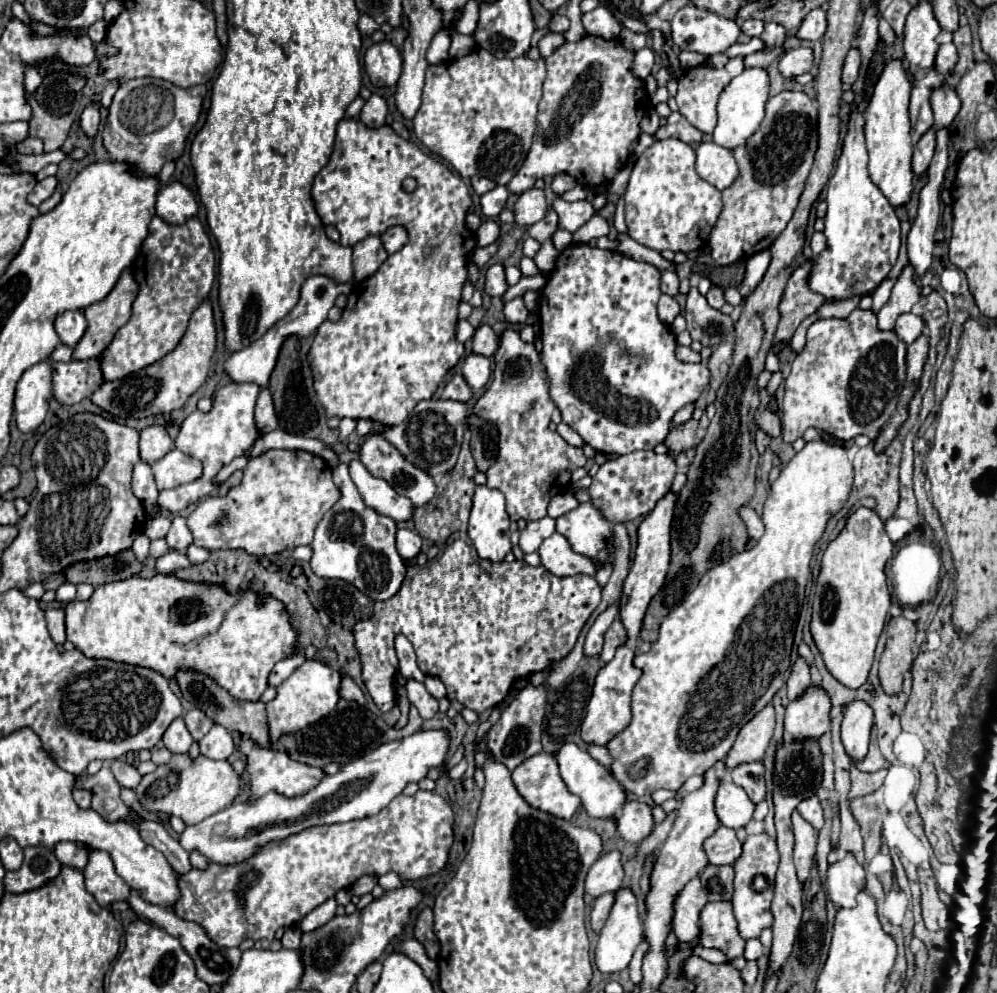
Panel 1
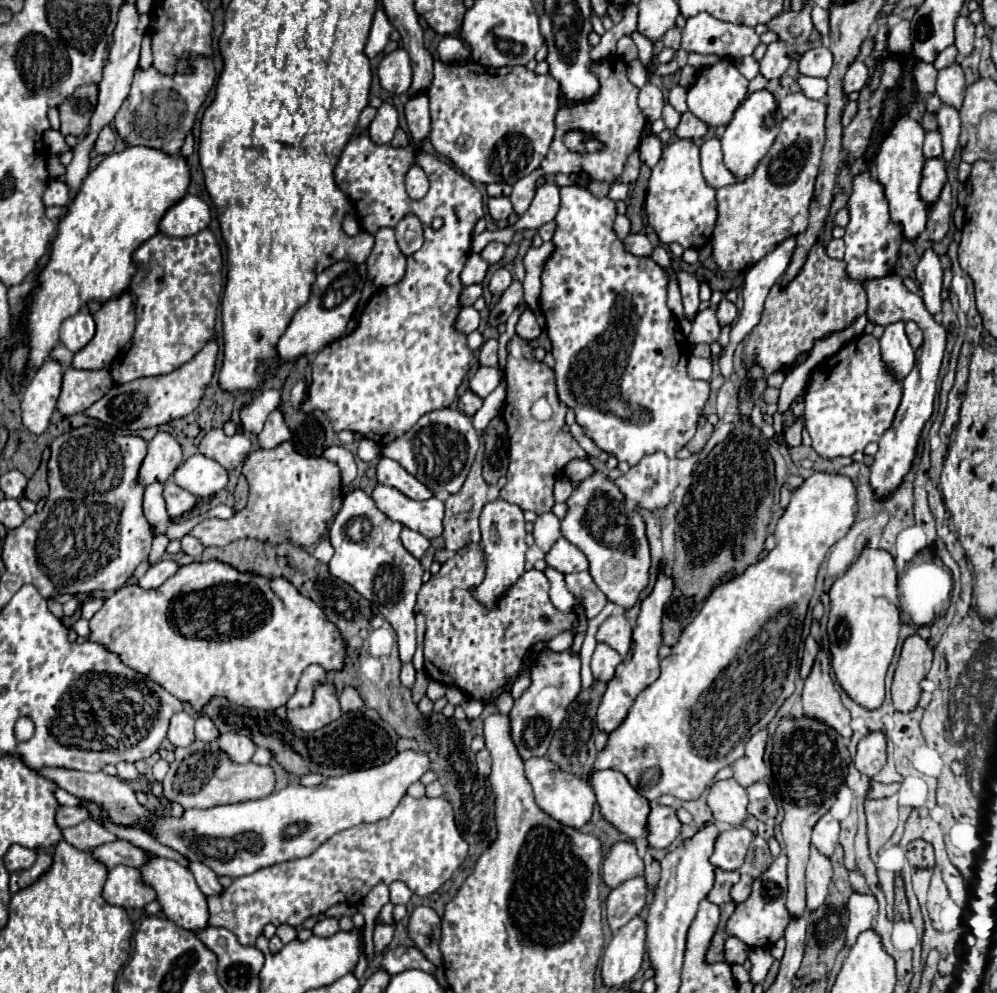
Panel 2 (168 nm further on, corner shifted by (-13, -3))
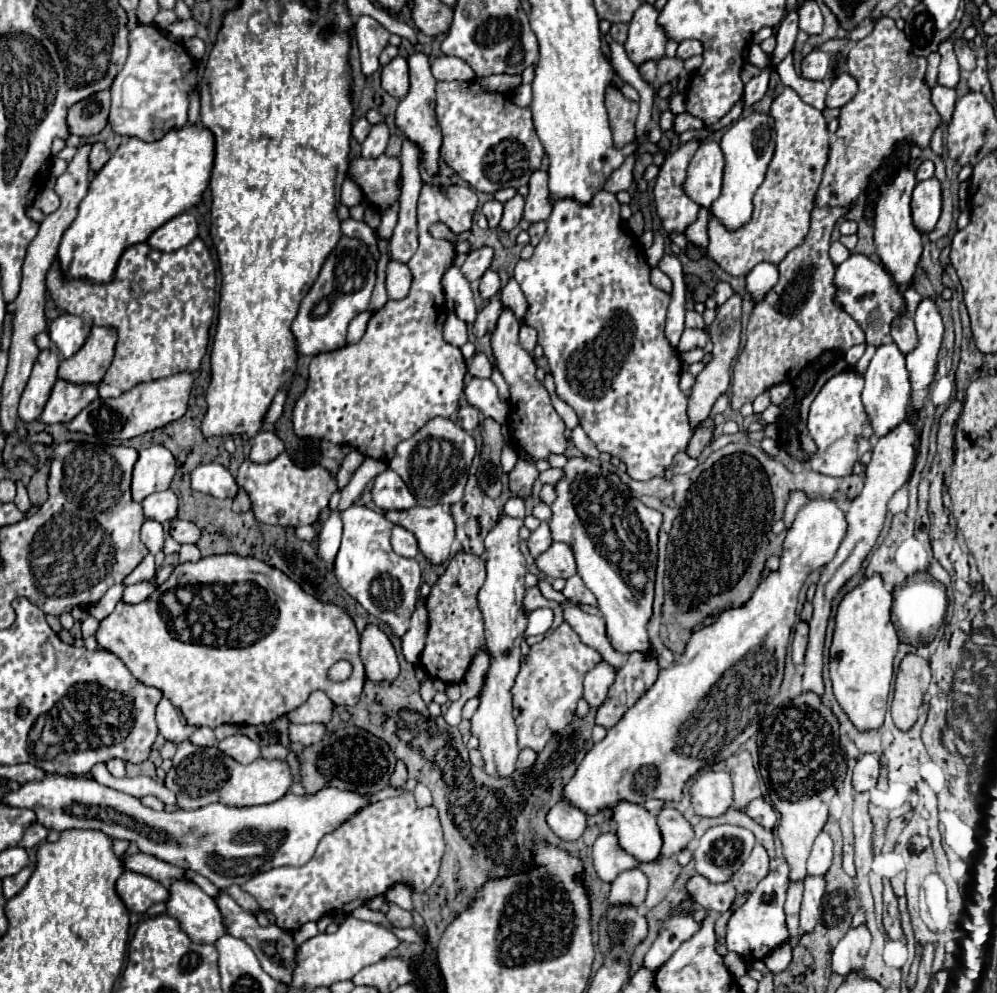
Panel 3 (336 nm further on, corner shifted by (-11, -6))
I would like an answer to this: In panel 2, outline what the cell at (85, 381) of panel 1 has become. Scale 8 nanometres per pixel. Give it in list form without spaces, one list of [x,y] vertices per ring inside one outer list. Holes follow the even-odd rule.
[[[68,367],[64,371],[62,393],[58,397],[58,411],[62,415],[74,415],[86,411],[92,403],[102,399],[114,387],[108,369],[80,371]]]

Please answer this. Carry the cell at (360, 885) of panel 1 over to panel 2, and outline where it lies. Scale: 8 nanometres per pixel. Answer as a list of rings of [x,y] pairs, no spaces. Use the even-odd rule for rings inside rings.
[[[384,883],[376,885],[366,897],[364,901],[358,905],[358,911],[364,915],[366,919],[366,925],[364,925],[364,942],[365,942],[365,954],[368,963],[370,963],[375,954],[374,954],[374,944],[373,944],[373,935],[374,931],[374,921],[380,913],[380,909],[390,901],[390,895],[388,895],[388,887]]]

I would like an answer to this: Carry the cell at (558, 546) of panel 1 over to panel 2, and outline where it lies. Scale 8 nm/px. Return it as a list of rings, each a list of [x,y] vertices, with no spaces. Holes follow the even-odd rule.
[[[560,537],[554,543],[554,547],[546,553],[544,561],[546,561],[548,567],[554,567],[556,571],[560,571],[564,575],[588,569],[586,555],[576,545],[572,545],[568,539],[564,539],[564,537]]]

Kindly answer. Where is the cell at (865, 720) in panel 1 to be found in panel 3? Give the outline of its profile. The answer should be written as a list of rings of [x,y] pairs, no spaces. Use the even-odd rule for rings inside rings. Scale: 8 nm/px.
[[[862,754],[854,766],[852,786],[858,792],[872,790],[876,786],[878,774],[880,774],[880,758],[876,754]]]

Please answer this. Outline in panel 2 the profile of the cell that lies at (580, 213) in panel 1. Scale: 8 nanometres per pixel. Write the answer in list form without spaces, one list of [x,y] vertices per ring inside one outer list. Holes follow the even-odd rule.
[[[580,185],[560,187],[560,197],[560,211],[554,219],[554,251],[540,275],[540,309],[546,317],[546,331],[556,361],[558,397],[576,411],[576,421],[584,433],[602,451],[618,457],[618,461],[638,465],[644,455],[658,451],[672,459],[694,437],[710,383],[688,379],[688,341],[666,305],[666,273],[652,259],[636,257],[624,249],[624,243],[612,229],[618,213],[610,197],[598,199]]]

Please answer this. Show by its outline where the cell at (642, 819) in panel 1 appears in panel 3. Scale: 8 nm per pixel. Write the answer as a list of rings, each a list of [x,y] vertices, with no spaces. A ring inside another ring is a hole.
[[[662,808],[658,814],[658,828],[662,832],[662,856],[678,854],[694,838],[692,826],[688,820],[674,808]]]

